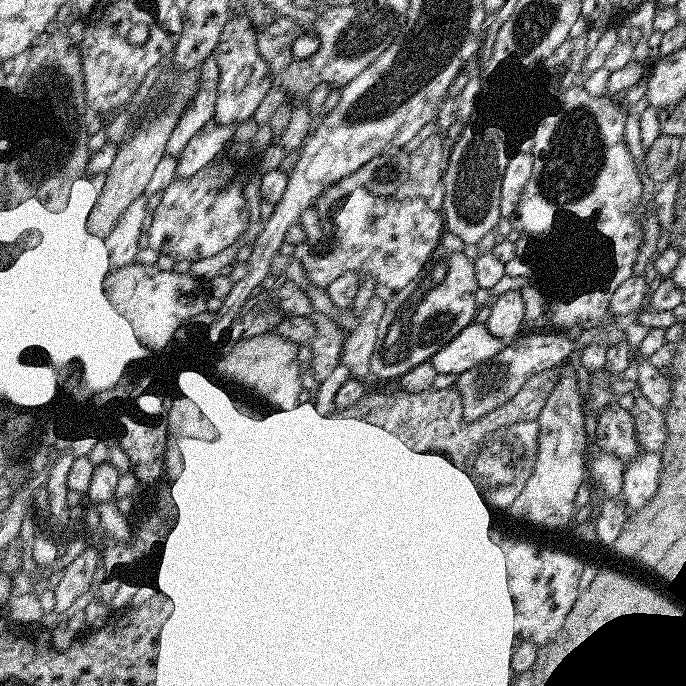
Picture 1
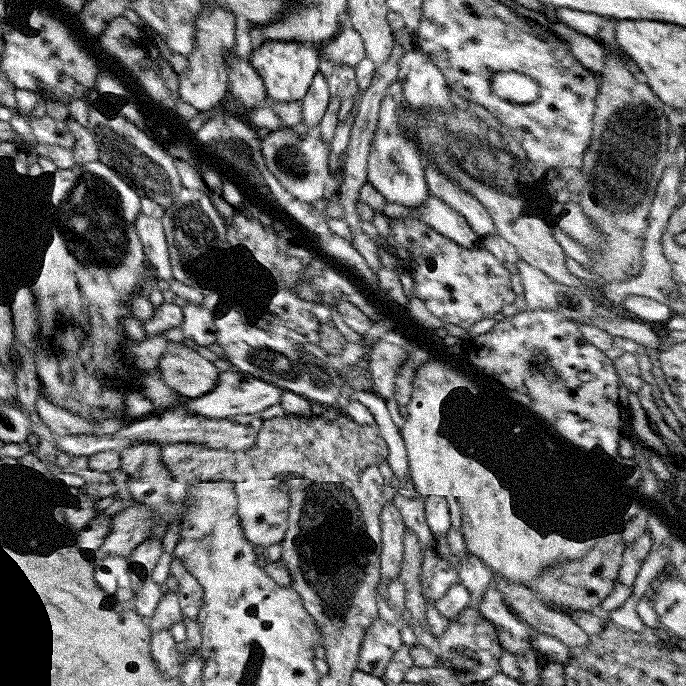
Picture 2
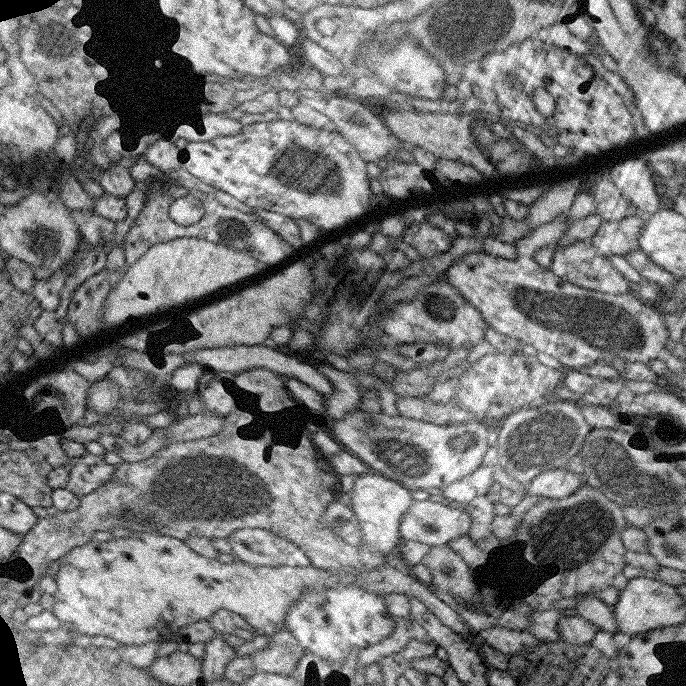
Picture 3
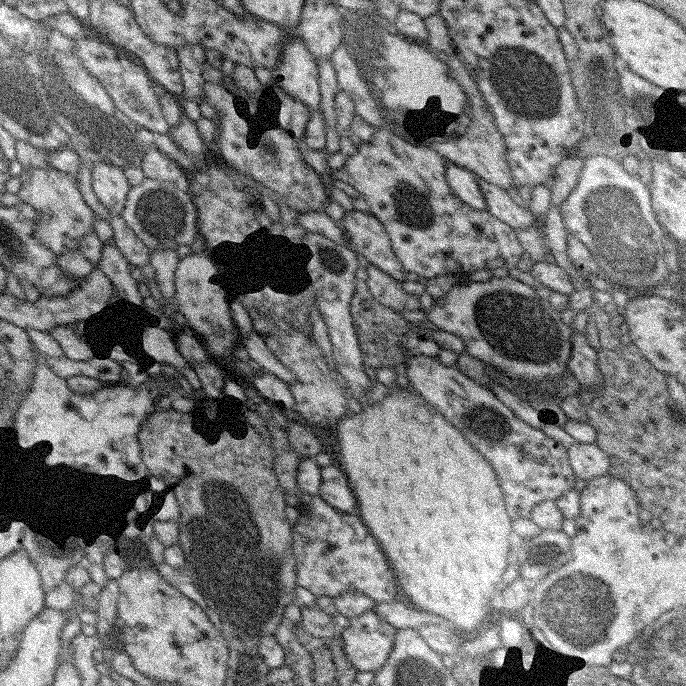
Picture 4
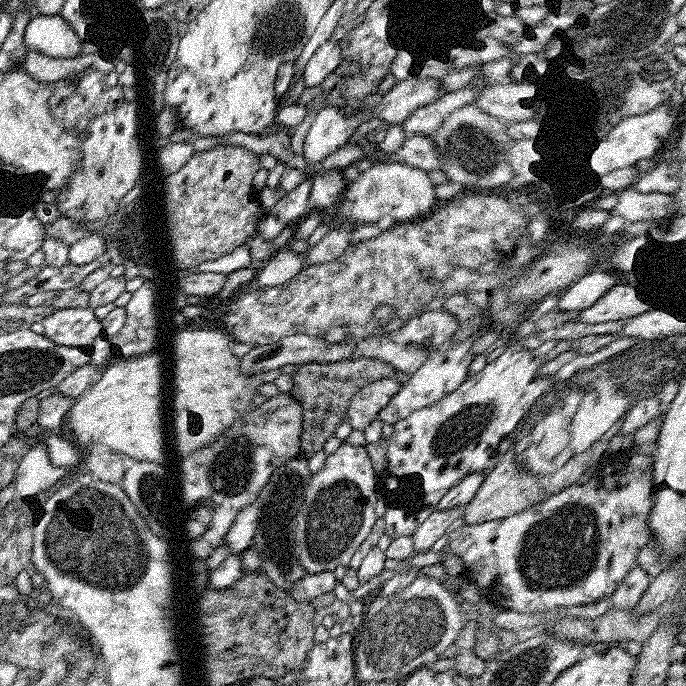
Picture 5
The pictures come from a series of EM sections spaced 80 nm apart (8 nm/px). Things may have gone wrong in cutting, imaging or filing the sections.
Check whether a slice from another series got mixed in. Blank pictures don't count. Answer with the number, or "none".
none

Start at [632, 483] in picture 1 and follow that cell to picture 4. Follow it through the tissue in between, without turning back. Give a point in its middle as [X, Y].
[19, 597]

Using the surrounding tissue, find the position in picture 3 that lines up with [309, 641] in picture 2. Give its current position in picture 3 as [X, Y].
[122, 534]

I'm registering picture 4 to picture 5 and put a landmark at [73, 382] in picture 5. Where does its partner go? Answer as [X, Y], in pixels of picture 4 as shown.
[431, 636]

